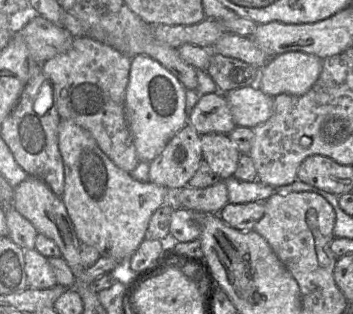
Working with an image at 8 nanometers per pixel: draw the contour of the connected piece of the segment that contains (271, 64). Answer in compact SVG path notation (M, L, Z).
M287 52L270 57L260 69L256 86L265 94L302 96L319 78L323 59L303 52Z

